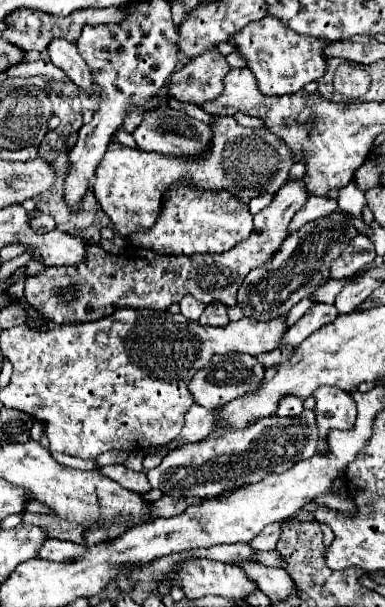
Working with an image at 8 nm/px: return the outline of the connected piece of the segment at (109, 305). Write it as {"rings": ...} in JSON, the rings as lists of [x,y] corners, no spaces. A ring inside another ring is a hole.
{"rings":[[[302,178],[288,180],[282,186],[282,190],[274,196],[272,204],[266,206],[262,212],[258,212],[254,216],[254,230],[252,230],[252,234],[244,242],[240,242],[238,246],[234,246],[232,250],[222,252],[222,254],[194,254],[194,256],[186,258],[186,256],[154,254],[152,250],[142,250],[142,248],[124,248],[120,254],[108,254],[98,244],[92,244],[90,250],[86,252],[86,262],[82,262],[78,266],[54,266],[54,268],[48,268],[42,274],[28,276],[26,278],[26,294],[24,296],[26,296],[30,306],[34,306],[38,312],[42,312],[54,324],[94,322],[94,320],[100,320],[104,316],[114,314],[120,308],[168,310],[174,302],[180,302],[186,294],[192,294],[196,300],[200,300],[204,304],[208,304],[208,302],[222,302],[226,306],[232,306],[232,304],[236,304],[236,292],[238,292],[238,286],[242,284],[242,278],[246,276],[246,272],[250,272],[254,266],[262,266],[262,262],[266,262],[266,258],[270,258],[270,254],[274,254],[274,250],[278,250],[278,246],[282,244],[282,240],[288,234],[288,224],[290,224],[292,216],[300,208],[304,208],[308,198],[310,198],[310,192],[308,192],[308,188],[306,188]],[[66,286],[76,286],[76,290],[82,290],[78,300],[68,304],[68,302],[62,302],[60,298],[54,298],[52,288],[66,288]]]}

